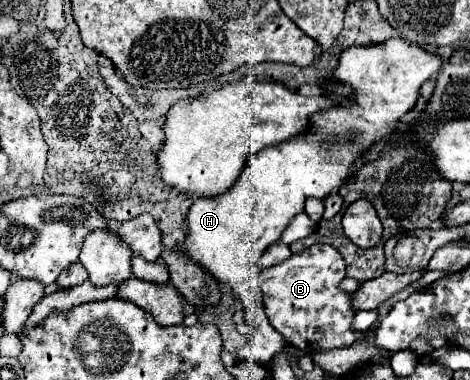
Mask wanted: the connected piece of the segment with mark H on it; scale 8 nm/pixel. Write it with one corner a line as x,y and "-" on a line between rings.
392,38
376,46
346,48
332,76
354,88
352,100
356,104
340,104
328,112
320,112
312,116
312,132
308,136
266,148
252,156
240,182
232,186
232,192
220,196
220,200
192,202
186,216
188,234
176,250
202,266
214,280
228,284
240,299
244,320
254,326
254,336
250,344
240,350
238,358
266,364
286,346
286,340
272,328
264,314
262,291
255,281
259,280
255,273
261,270
254,262
280,240
290,220
304,210
308,196
326,198
346,182
350,166
400,124
400,118
416,104
420,86
436,78
440,64
440,56
402,38

